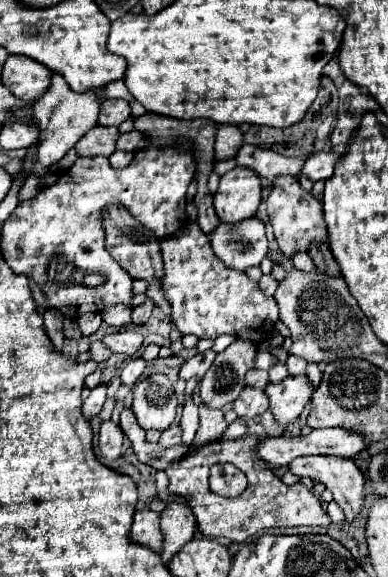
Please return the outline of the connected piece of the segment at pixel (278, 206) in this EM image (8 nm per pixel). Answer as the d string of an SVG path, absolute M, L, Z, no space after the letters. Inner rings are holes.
M283 175L273 181L271 195L267 199L267 213L277 245L285 257L293 257L299 251L309 251L313 243L327 243L327 227L321 211L321 201L309 191L301 189L297 177Z

